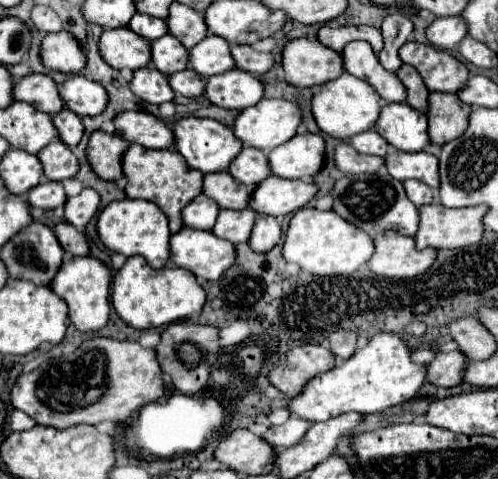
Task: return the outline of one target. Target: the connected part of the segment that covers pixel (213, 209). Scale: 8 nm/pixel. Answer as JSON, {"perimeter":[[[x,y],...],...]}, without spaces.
{"perimeter":[[[202,193],[192,203],[188,203],[184,207],[182,219],[184,219],[184,225],[188,225],[188,227],[210,231],[214,227],[214,223],[216,223],[218,213],[220,213],[220,207],[210,197],[206,197]]]}

